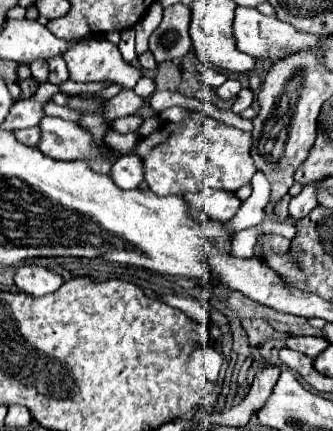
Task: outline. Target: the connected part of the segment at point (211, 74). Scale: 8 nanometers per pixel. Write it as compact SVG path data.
M202 67L200 69L200 79L210 85L210 87L220 87L220 83L224 83L224 79L228 79L228 75L212 69L212 67Z

